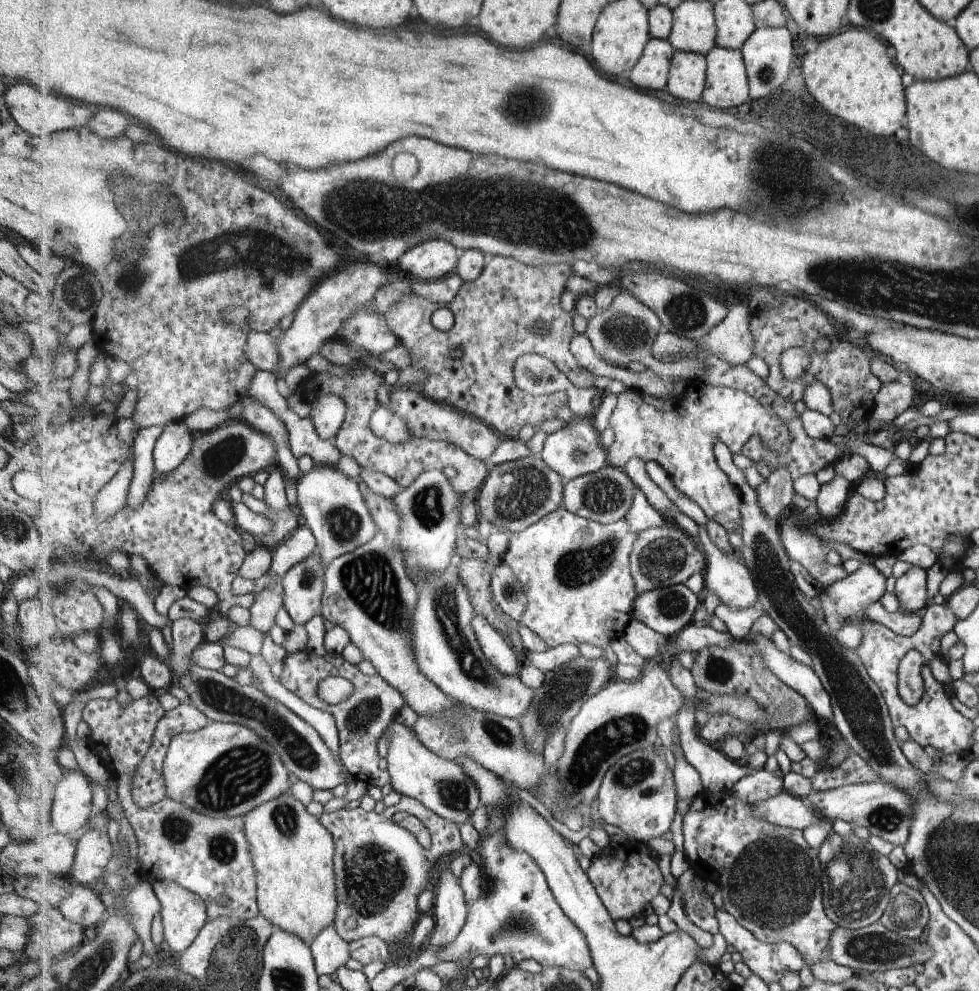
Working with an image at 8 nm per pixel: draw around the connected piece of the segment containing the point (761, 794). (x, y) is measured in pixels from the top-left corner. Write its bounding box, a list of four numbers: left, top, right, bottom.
[731,769,784,805]

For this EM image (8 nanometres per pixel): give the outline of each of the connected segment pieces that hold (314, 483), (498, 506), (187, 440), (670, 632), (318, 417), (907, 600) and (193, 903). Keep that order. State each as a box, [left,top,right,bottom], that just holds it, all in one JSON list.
[[297,465,379,568],[475,453,564,533],[154,421,196,475],[635,583,700,639],[310,392,347,446],[894,566,926,613],[153,881,209,952]]

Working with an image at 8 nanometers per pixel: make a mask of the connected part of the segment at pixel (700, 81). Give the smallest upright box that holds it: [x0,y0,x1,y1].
[666,51,708,102]

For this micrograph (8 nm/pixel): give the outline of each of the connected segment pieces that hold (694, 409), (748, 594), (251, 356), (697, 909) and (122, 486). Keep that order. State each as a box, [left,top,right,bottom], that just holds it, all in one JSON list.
[[606,379,792,534],[698,527,759,609],[245,331,280,372],[677,868,720,934],[96,461,135,521]]

